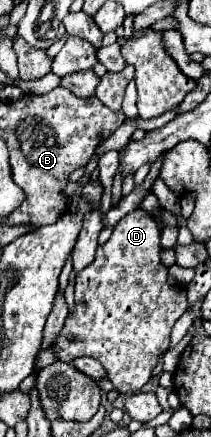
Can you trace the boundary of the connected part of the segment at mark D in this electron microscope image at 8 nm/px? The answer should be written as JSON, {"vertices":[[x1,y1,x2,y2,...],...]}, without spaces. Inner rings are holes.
{"vertices":[[135,209,125,215,105,245,97,247,95,261,89,263,75,279,75,309,65,321,53,349,61,361,71,363,71,357,95,357,107,371,107,379,119,393,131,395,139,391,153,375,157,359,169,349,169,335,175,321,187,311,185,287,167,283,167,267,157,261,161,255,161,229,153,215]]}

